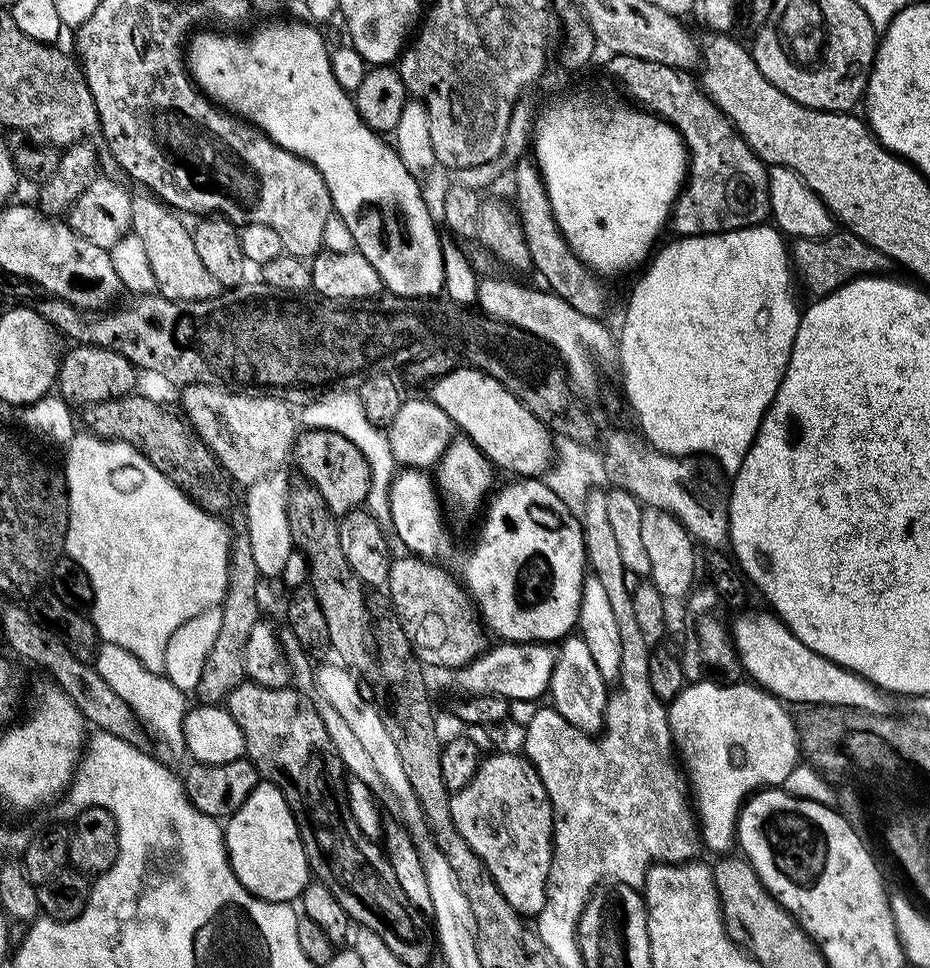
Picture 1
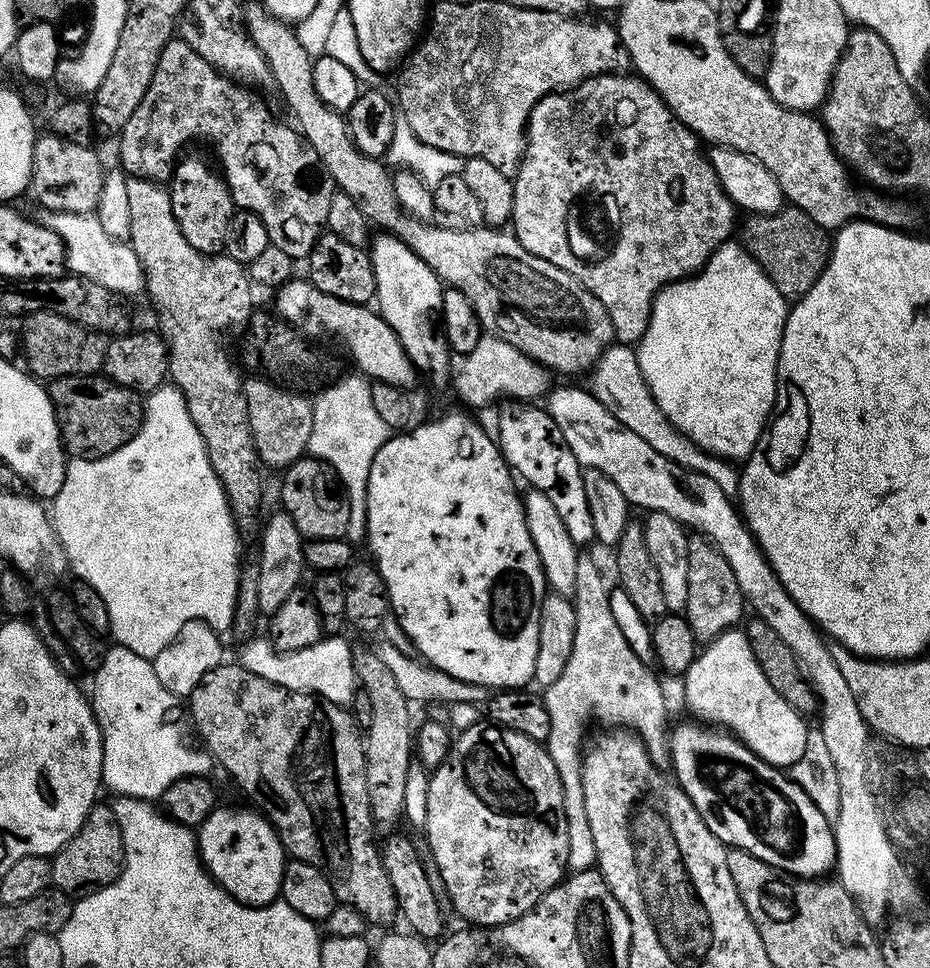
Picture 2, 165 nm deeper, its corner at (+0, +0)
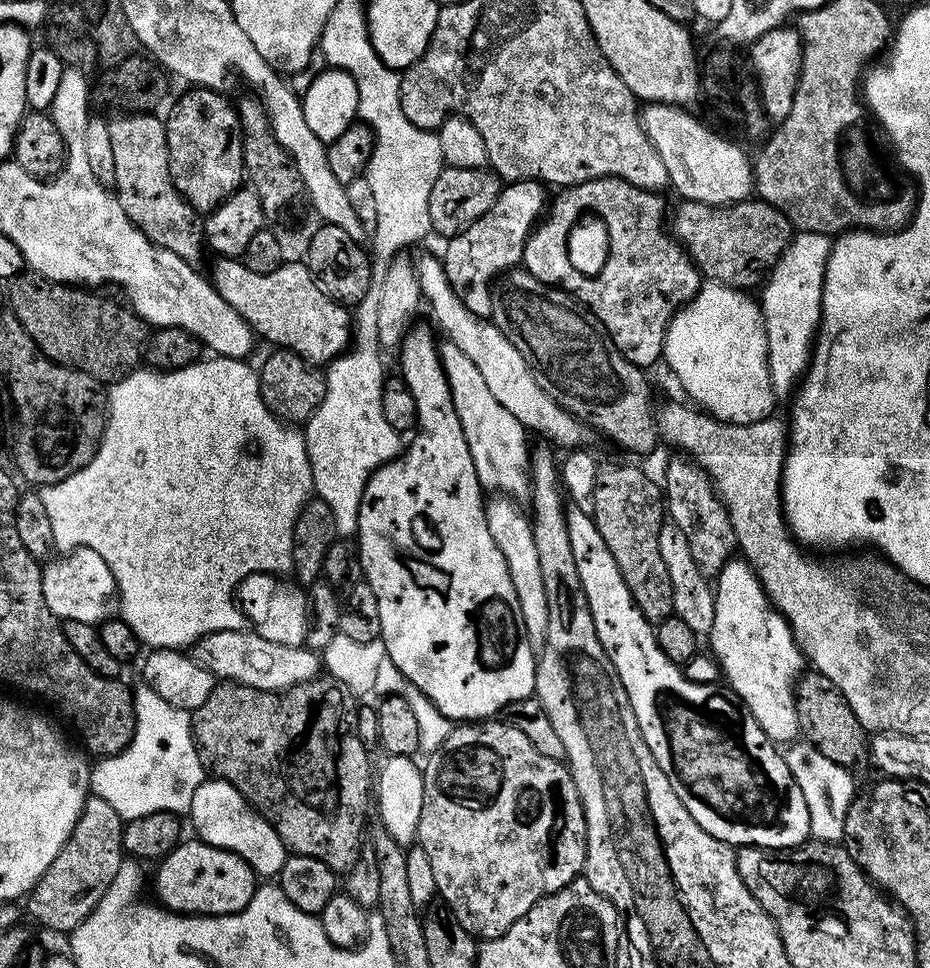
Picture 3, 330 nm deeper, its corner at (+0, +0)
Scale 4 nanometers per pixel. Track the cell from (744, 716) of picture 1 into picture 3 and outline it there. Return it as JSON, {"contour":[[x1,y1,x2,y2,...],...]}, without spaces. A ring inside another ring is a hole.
{"contour":[[733,558,720,569,719,576,714,580,716,601,714,602,714,626,710,633,712,640,711,655,719,671,740,701,748,707,750,714,762,726,762,730,774,742,792,742,797,739,800,727,796,713,796,693,794,685,798,677,805,671,806,661,796,640,792,636,790,626,784,621,784,615,772,606,756,572,743,558]]}

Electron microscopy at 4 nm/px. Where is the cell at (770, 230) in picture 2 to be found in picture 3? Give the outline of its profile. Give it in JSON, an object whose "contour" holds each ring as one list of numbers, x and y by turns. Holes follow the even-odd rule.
{"contour":[[749,198,736,204,707,204,681,199,679,203,676,213,670,216,671,231,688,251,701,277,709,281,741,290,755,289,788,248,789,222,765,200]]}

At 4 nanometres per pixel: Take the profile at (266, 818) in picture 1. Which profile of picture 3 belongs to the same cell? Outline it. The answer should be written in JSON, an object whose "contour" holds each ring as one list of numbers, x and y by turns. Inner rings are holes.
{"contour":[[198,838,191,839,177,844,155,865,155,899,169,912,182,912,185,916,225,916,241,912,256,893,256,872,238,854,210,846]]}

